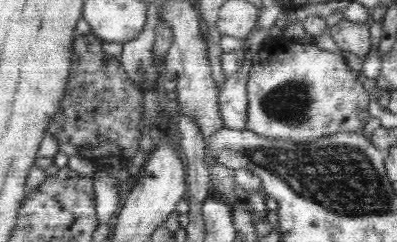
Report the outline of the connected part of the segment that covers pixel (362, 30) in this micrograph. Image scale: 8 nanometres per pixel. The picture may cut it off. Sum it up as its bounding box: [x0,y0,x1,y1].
[330,19,371,57]

